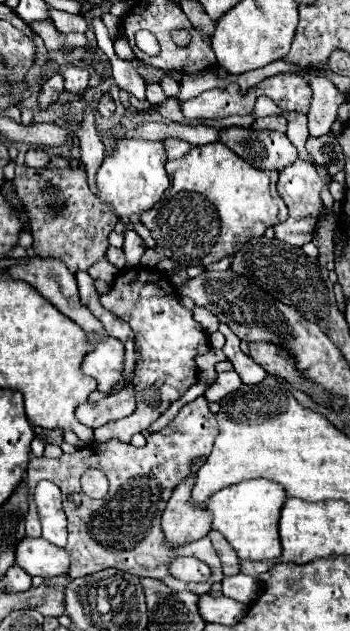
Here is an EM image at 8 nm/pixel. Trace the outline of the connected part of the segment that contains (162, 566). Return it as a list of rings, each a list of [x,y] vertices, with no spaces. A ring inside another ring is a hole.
[[[200,396],[194,402],[184,404],[180,408],[180,412],[176,414],[176,418],[164,430],[160,430],[156,434],[150,434],[144,448],[134,448],[132,444],[122,444],[118,440],[110,440],[106,444],[100,444],[100,442],[88,444],[86,448],[76,450],[74,454],[62,454],[56,460],[50,460],[50,458],[32,458],[30,464],[28,464],[28,498],[30,499],[30,510],[28,510],[28,516],[26,516],[26,536],[32,536],[32,538],[38,538],[40,536],[40,518],[38,518],[36,506],[32,502],[33,490],[40,480],[50,480],[62,492],[62,506],[64,506],[64,512],[66,512],[66,518],[68,518],[70,540],[72,540],[72,536],[76,540],[74,544],[68,544],[68,552],[76,556],[76,566],[80,566],[80,576],[88,576],[88,574],[94,574],[94,572],[100,572],[100,570],[106,570],[106,568],[116,568],[116,570],[134,574],[138,578],[164,580],[166,586],[172,588],[172,590],[176,590],[176,592],[178,590],[190,590],[190,592],[194,592],[198,596],[200,594],[208,594],[210,592],[210,586],[214,582],[222,582],[222,578],[224,578],[222,566],[220,566],[220,558],[218,558],[216,550],[212,548],[210,538],[204,536],[204,538],[200,538],[196,542],[190,542],[190,544],[172,548],[170,550],[172,556],[168,558],[168,556],[164,556],[164,538],[162,538],[162,532],[158,528],[158,520],[160,520],[160,514],[162,514],[162,506],[166,506],[168,498],[172,496],[172,490],[184,480],[184,476],[190,474],[192,460],[196,456],[208,456],[210,454],[210,448],[214,446],[214,438],[216,436],[218,436],[218,420],[216,420],[216,414],[210,412],[208,400],[204,396]],[[86,468],[100,468],[106,474],[106,478],[110,482],[112,496],[106,496],[102,500],[92,500],[90,496],[86,496],[82,492],[82,488],[80,488],[80,476],[86,472]],[[178,556],[194,556],[194,558],[202,560],[204,564],[210,566],[212,576],[204,584],[194,584],[194,582],[184,584],[182,580],[172,578],[168,574],[168,566]]]

